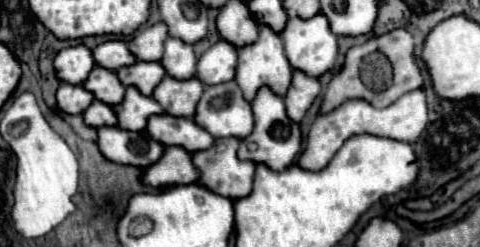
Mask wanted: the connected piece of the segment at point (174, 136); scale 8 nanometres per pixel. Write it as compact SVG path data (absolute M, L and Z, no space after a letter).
M158 114L150 116L146 130L164 146L182 146L188 152L206 150L214 144L214 136L208 130L200 128L194 118Z

